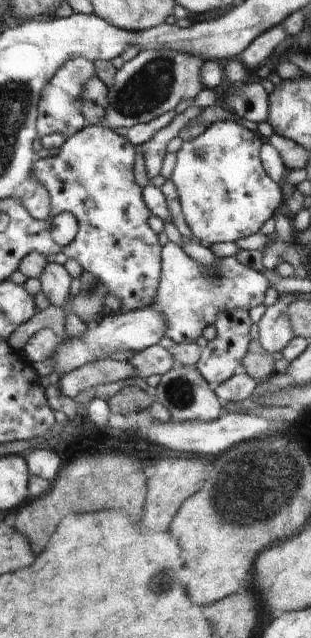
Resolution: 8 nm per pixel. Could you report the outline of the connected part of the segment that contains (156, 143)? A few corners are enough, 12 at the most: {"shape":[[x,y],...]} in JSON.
{"shape":[[188,106],[141,145],[150,181],[159,175],[169,143],[200,108]]}

